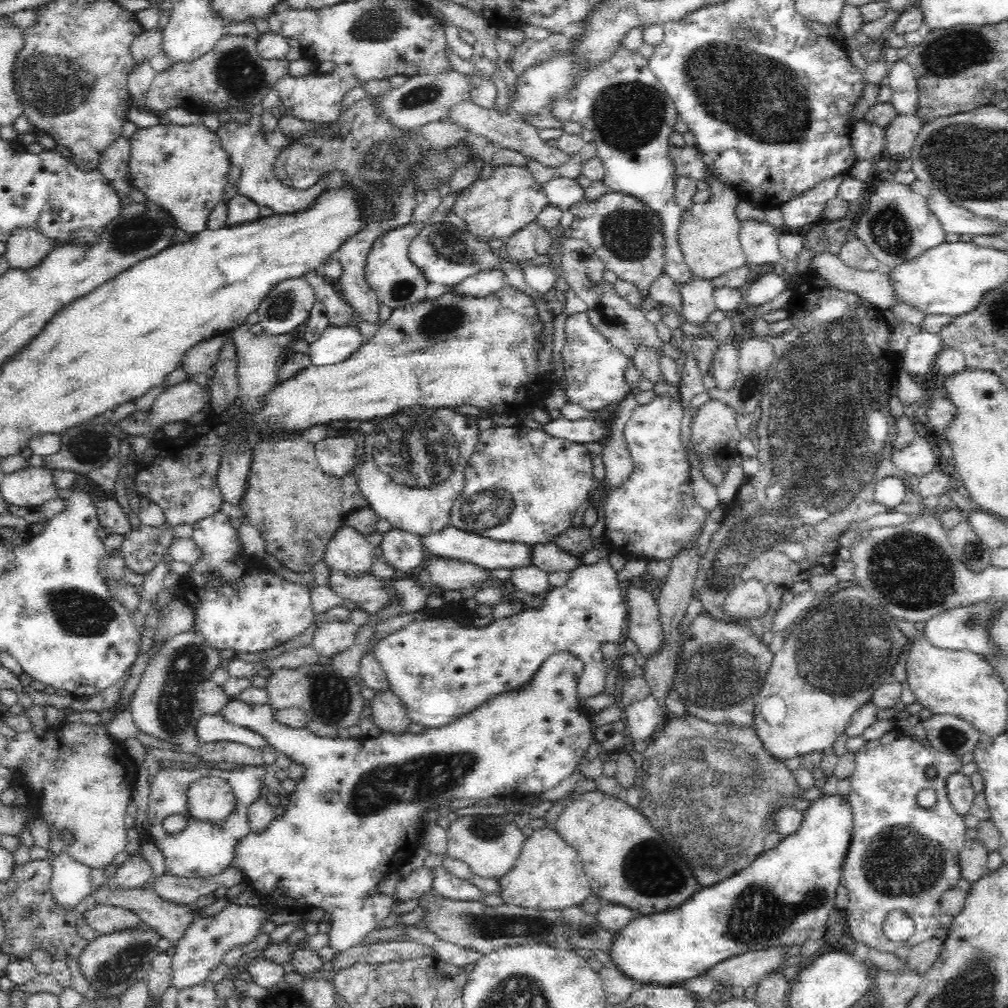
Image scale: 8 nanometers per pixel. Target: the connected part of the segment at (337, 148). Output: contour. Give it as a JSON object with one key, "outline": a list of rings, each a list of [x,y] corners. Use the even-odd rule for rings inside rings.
{"outline":[[[366,98],[364,102],[356,102],[350,110],[340,113],[332,124],[332,130],[340,134],[340,138],[322,138],[322,136],[303,136],[296,140],[290,148],[286,148],[274,163],[275,178],[289,186],[290,189],[306,190],[320,179],[327,182],[327,188],[347,188],[352,192],[362,209],[364,230],[358,231],[350,238],[336,257],[342,263],[343,274],[340,288],[344,293],[342,298],[350,303],[359,319],[368,324],[382,324],[380,303],[372,288],[364,279],[366,258],[374,242],[383,234],[398,227],[409,226],[418,197],[414,194],[413,182],[408,180],[408,168],[418,164],[421,158],[421,145],[424,143],[418,134],[410,134],[407,130],[396,129],[389,118],[378,117],[374,106]],[[356,114],[360,114],[360,128],[354,128]],[[335,174],[335,177],[332,177]]]}

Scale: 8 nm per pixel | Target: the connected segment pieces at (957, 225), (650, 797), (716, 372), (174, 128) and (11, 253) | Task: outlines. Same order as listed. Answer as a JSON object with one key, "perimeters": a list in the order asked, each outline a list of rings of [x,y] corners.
{"perimeters":[[[[915,179],[909,187],[927,199],[929,210],[941,222],[945,235],[994,235],[1003,231],[997,222],[977,218],[965,208],[954,205],[945,194],[938,193],[922,180]]],[[[692,715],[688,716],[686,720],[667,718],[659,733],[649,742],[648,748],[642,750],[642,774],[638,774],[638,782],[633,782],[630,785],[630,790],[638,790],[638,794],[641,794],[637,809],[649,820],[653,830],[656,830],[662,836],[662,839],[687,862],[696,881],[698,881],[698,885],[702,884],[700,888],[722,882],[722,879],[730,878],[731,875],[749,867],[758,858],[758,855],[763,853],[763,839],[775,830],[774,821],[772,820],[775,811],[786,805],[794,793],[801,791],[796,781],[795,772],[790,771],[784,762],[774,759],[768,753],[755,728],[717,726],[699,720]]],[[[736,343],[718,344],[717,352],[714,354],[709,372],[716,379],[720,390],[728,390],[734,386],[739,376],[739,357]]],[[[169,122],[158,123],[156,126],[138,129],[129,139],[131,154],[128,164],[130,184],[138,188],[149,202],[161,206],[162,210],[168,211],[174,216],[174,222],[178,230],[186,238],[193,234],[202,233],[206,229],[209,215],[214,206],[222,201],[222,194],[228,182],[228,170],[232,166],[227,152],[219,140],[217,131],[210,130],[203,122],[200,124],[186,124],[180,126]]],[[[18,228],[6,238],[6,256],[10,269],[34,269],[51,252],[50,242],[38,228]]]]}

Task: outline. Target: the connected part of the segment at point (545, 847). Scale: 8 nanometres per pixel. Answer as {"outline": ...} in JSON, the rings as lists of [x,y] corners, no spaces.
{"outline":[[[543,827],[535,832],[529,832],[521,847],[520,854],[514,866],[501,878],[496,878],[499,884],[498,894],[505,903],[522,908],[535,908],[536,910],[562,910],[563,908],[579,906],[592,892],[589,878],[583,867],[578,853],[572,849],[557,832],[551,827]]]}

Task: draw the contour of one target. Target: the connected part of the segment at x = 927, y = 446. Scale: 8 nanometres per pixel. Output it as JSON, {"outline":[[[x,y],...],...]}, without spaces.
{"outline":[[[921,433],[914,439],[914,442],[906,448],[891,447],[890,460],[898,470],[906,474],[924,476],[928,474],[937,464],[936,445],[926,435]]]}

